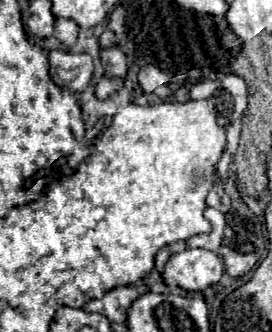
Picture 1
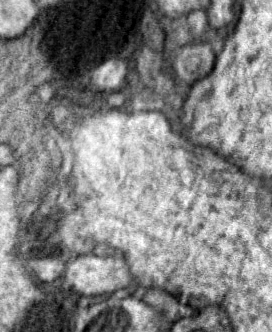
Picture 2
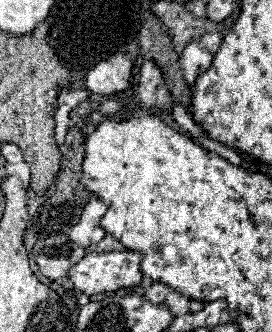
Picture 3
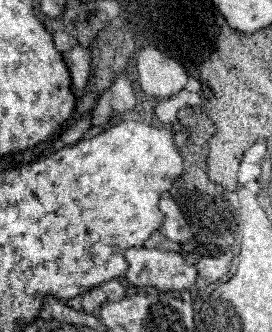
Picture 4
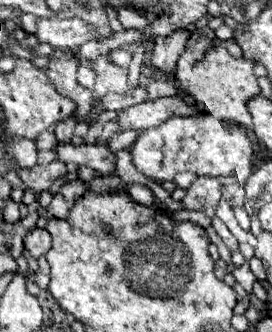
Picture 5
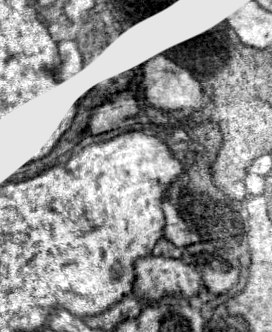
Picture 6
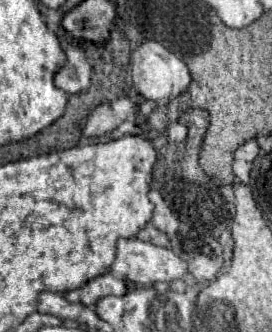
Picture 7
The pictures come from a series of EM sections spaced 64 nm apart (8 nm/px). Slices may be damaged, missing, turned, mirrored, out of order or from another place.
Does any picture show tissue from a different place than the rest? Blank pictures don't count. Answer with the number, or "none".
5

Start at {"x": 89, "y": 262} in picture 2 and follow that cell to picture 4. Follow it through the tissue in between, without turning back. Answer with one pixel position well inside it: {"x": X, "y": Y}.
{"x": 148, "y": 269}

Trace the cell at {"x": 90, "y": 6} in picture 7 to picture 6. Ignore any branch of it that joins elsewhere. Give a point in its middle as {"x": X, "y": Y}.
{"x": 77, "y": 8}

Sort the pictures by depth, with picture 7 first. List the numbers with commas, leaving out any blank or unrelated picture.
7, 6, 4, 3, 2, 1

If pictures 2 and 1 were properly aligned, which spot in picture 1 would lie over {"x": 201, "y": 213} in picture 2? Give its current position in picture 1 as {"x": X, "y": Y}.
{"x": 79, "y": 207}

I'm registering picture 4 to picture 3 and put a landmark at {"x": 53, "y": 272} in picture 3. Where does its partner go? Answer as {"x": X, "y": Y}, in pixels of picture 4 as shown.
{"x": 218, "y": 272}

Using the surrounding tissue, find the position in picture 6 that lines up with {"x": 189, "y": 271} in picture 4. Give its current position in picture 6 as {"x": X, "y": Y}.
{"x": 199, "y": 283}

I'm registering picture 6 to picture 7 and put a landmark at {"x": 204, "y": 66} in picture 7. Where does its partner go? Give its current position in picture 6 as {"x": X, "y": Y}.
{"x": 217, "y": 81}

